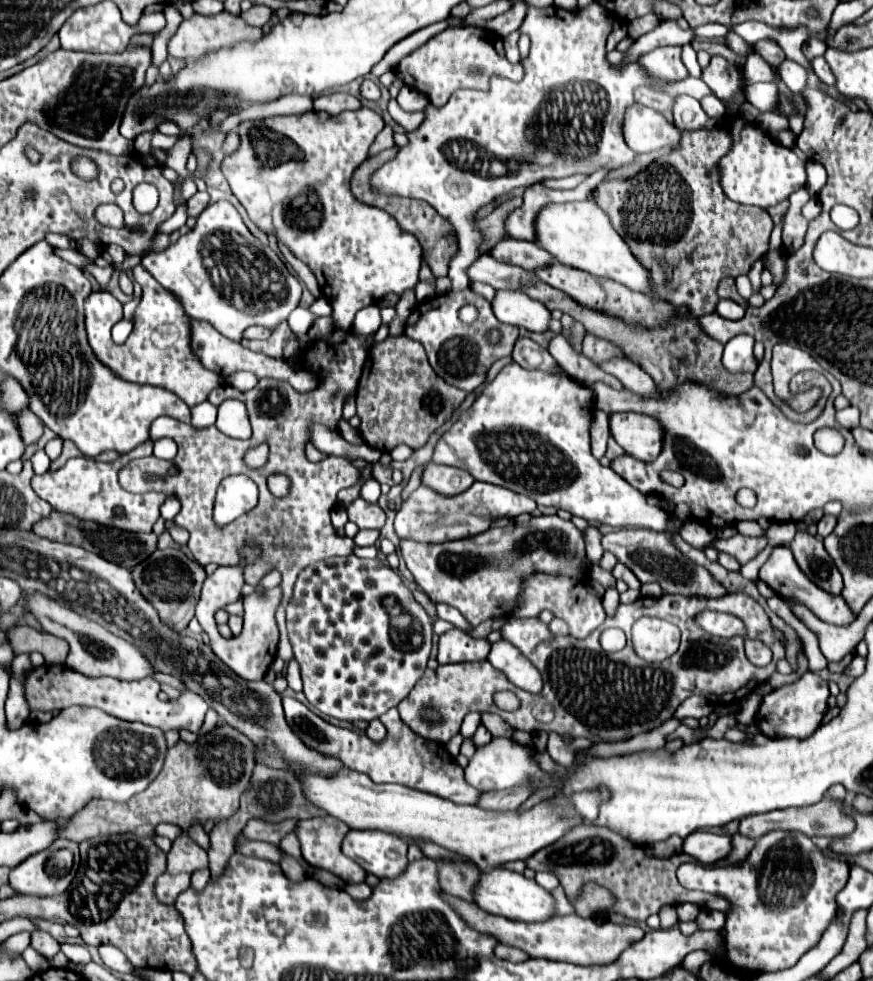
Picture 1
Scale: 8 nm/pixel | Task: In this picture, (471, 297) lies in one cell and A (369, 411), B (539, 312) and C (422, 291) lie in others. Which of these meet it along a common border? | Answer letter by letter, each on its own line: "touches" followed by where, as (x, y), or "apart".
A: touches (431, 365)
B: touches (500, 320)
C: touches (427, 299)

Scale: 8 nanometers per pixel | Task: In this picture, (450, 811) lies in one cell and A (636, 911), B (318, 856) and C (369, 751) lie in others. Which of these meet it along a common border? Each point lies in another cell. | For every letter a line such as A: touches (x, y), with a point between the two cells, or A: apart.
A: touches (557, 840)
B: touches (340, 820)
C: touches (409, 787)

